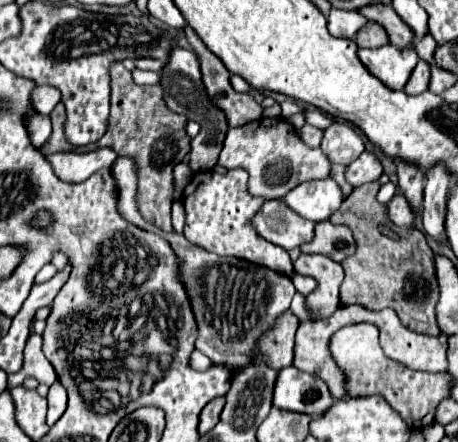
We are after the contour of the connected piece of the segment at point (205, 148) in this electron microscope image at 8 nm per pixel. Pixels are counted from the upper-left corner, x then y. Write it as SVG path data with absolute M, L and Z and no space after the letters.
M174 46L170 50L170 56L168 56L164 68L158 74L160 74L160 86L164 90L164 102L166 102L166 106L170 110L178 112L178 114L184 114L188 120L194 120L200 126L204 126L204 130L192 140L192 152L189 153L188 164L184 160L184 162L176 164L176 168L174 168L172 202L176 202L176 200L182 198L182 190L190 182L192 172L204 172L212 170L216 166L216 160L218 160L218 154L222 150L222 142L224 142L228 124L226 124L224 114L206 96L206 90L204 90L204 84L202 84L202 74L200 74L200 64L198 64L198 58L196 58L194 52Z

